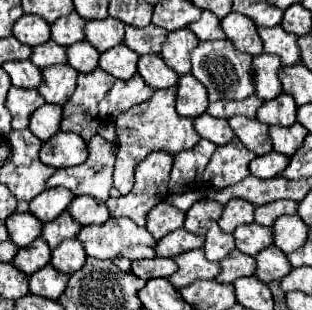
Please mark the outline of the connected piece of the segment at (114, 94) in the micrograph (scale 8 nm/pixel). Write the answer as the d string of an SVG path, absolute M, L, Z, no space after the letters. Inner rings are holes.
M139 74L129 80L115 80L113 88L99 102L99 114L105 122L115 122L115 118L127 108L141 104L153 96L153 90L143 82Z

